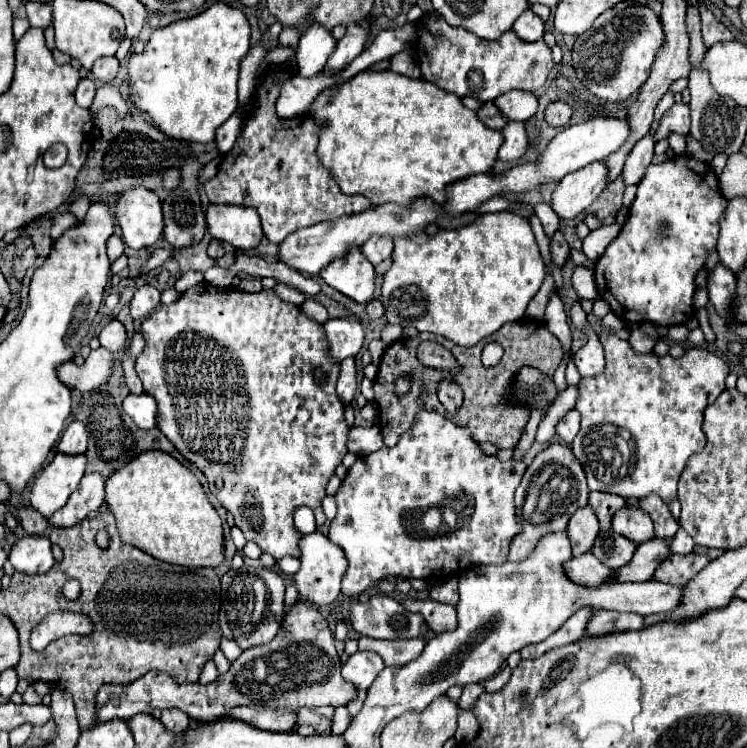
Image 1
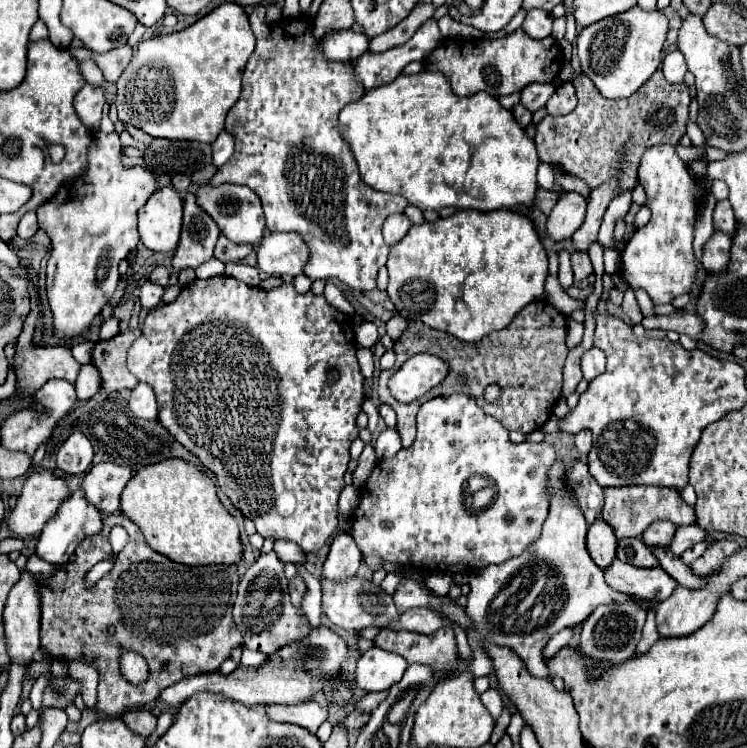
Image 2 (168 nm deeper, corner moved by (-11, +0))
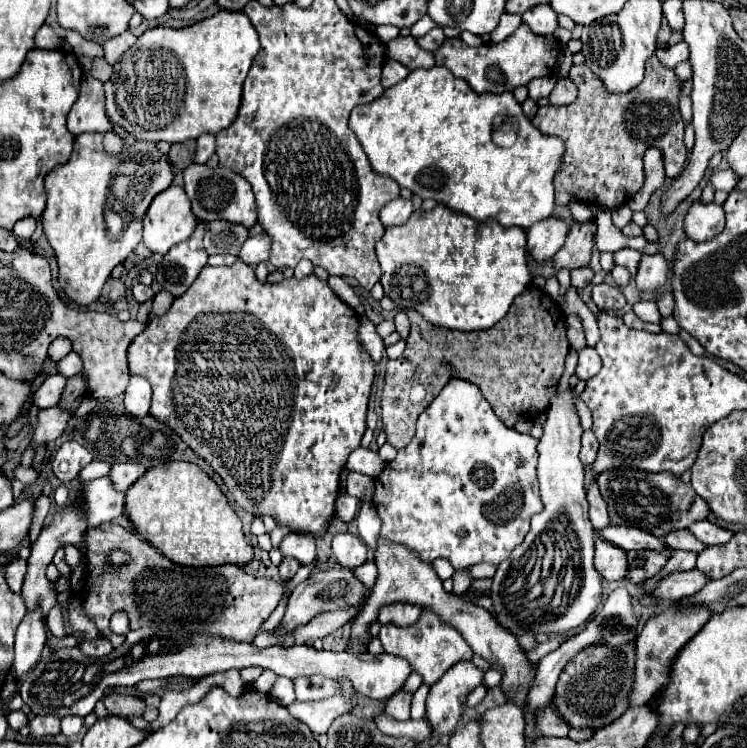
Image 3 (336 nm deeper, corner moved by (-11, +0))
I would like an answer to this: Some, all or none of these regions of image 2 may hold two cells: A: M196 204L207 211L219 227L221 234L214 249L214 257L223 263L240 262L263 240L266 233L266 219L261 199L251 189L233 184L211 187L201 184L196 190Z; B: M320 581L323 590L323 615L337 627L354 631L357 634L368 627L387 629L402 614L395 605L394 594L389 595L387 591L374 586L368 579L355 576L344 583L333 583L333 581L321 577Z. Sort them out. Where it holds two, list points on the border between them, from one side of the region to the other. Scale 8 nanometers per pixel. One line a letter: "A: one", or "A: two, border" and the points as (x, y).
A: two, border (221, 234), (233, 242), (250, 243), (254, 247)
B: one

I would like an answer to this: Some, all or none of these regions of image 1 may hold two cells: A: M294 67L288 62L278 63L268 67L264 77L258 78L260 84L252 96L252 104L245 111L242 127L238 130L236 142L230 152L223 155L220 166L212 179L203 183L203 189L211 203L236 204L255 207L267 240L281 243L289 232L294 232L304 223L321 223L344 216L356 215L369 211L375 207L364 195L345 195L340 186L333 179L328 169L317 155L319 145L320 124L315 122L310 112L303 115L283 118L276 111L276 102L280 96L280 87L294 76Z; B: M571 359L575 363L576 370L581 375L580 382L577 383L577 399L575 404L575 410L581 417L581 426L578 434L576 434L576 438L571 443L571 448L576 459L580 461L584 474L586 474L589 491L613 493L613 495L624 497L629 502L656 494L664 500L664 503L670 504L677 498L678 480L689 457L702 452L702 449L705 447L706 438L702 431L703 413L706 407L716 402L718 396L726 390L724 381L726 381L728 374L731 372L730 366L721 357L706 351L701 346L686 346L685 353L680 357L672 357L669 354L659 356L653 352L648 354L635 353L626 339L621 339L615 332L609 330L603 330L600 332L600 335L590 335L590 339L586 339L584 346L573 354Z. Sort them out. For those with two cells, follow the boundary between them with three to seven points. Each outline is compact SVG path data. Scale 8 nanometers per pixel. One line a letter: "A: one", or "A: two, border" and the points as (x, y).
A: one
B: two, border (598, 335), (597, 339), (603, 349), (603, 367), (598, 373), (581, 378)

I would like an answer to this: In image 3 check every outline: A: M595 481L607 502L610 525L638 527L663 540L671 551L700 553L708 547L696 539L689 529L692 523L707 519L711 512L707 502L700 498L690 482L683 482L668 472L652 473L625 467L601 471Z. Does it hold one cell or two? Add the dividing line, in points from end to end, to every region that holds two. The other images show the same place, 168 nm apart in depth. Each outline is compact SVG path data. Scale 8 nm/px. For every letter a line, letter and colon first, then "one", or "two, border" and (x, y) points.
A: two, border (688, 528), (671, 530), (663, 539)

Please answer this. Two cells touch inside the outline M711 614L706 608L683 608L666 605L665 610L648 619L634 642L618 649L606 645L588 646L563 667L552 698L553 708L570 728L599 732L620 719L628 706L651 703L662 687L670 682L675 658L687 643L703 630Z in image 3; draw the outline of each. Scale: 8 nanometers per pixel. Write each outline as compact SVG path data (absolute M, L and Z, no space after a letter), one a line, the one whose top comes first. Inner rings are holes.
M666 605L665 610L648 619L645 627L636 638L635 679L629 706L636 707L651 703L662 687L670 682L670 671L675 658L687 643L703 630L711 614L706 608L683 608L680 605Z
M636 642L618 649L606 645L588 646L563 667L552 698L553 708L570 728L599 732L627 711L634 687Z

